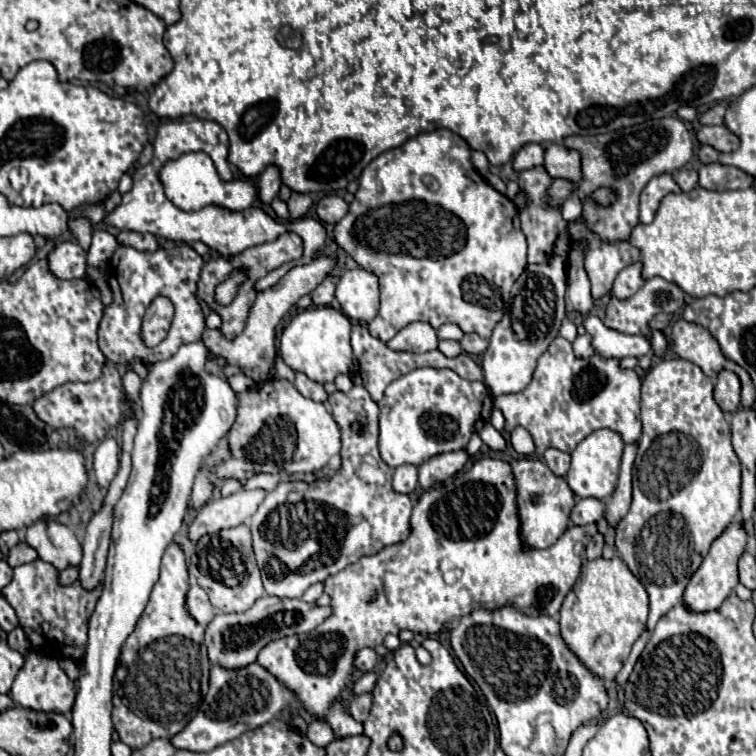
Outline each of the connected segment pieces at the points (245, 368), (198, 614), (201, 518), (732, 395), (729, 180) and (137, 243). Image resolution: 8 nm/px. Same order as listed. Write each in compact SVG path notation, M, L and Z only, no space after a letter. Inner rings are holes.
M318 257L308 265L290 269L274 287L258 293L258 297L252 305L252 311L248 313L248 323L246 323L244 331L240 335L236 335L236 339L224 339L220 329L206 329L202 335L204 345L216 357L224 357L228 365L238 367L252 381L260 383L260 381L268 379L268 373L270 373L270 369L274 365L274 357L276 357L276 343L274 343L276 341L276 325L290 311L290 307L298 303L298 299L302 295L312 293L322 283L322 279L332 271L332 265L334 265L334 259Z
M196 583L190 585L188 595L186 595L186 609L196 619L200 625L206 625L214 617L214 609L208 601L208 595L204 589L200 589Z
M256 489L256 491L238 491L234 495L228 495L226 499L218 497L214 501L208 501L198 509L196 517L188 525L188 539L196 543L206 533L212 535L216 531L244 523L248 517L256 513L264 497L266 493Z
M720 371L714 387L714 399L724 413L740 409L740 379L732 371Z
M710 163L702 165L700 169L700 181L698 185L710 191L726 191L726 189L748 189L752 187L754 179L736 169L736 167L726 167L720 163Z
M120 231L118 243L134 247L138 251L156 251L160 247L158 239L154 235L150 235L150 233L136 233L136 231Z

